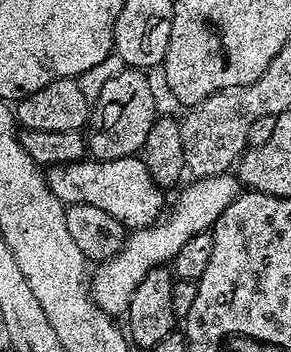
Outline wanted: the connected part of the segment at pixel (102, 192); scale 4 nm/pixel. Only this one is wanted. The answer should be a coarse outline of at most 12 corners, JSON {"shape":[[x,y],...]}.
{"shape":[[138,156],[83,158],[44,173],[62,204],[96,206],[127,230],[163,215]]}

